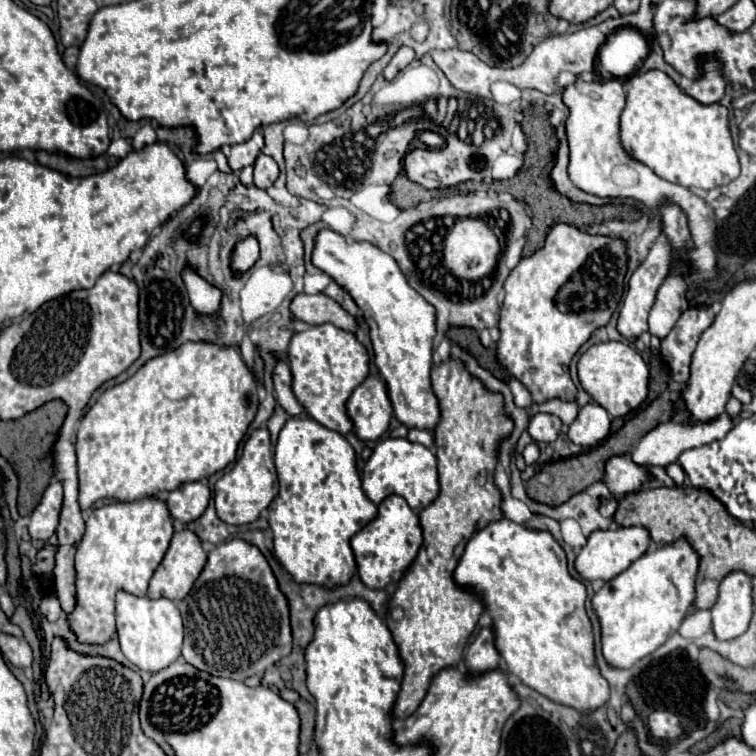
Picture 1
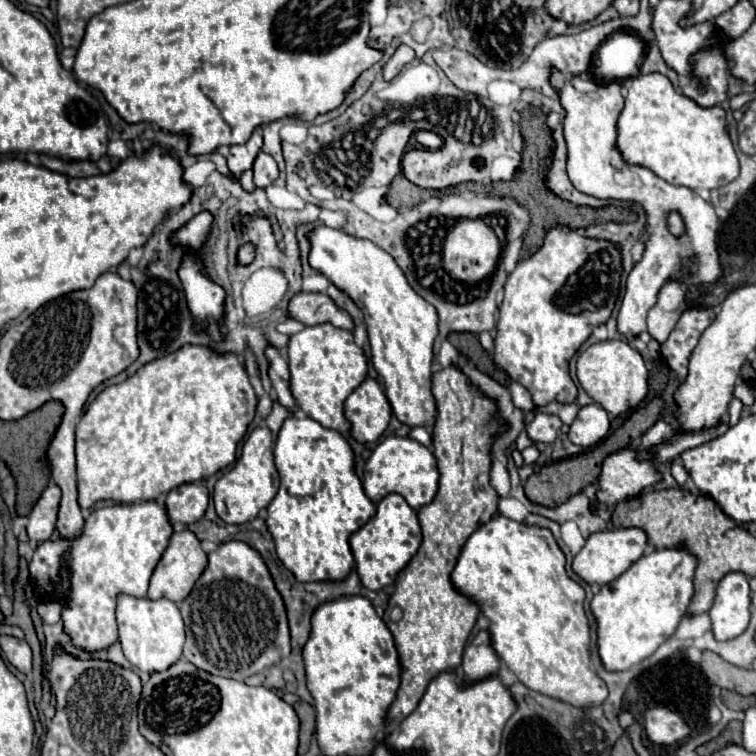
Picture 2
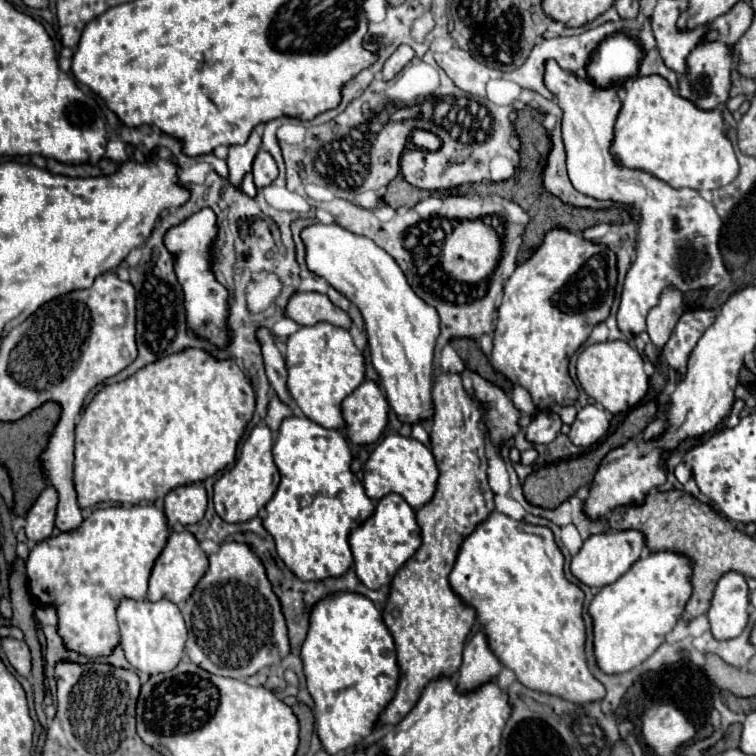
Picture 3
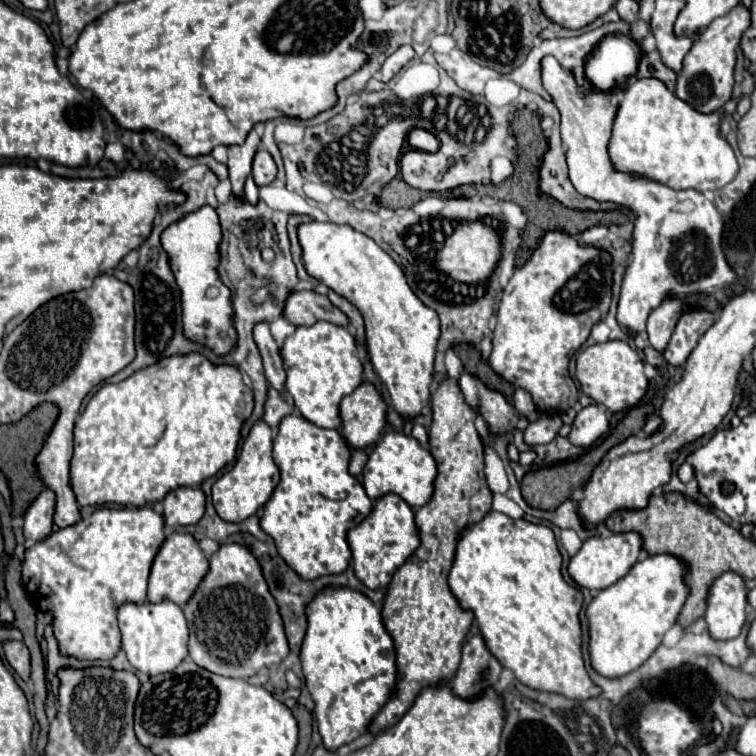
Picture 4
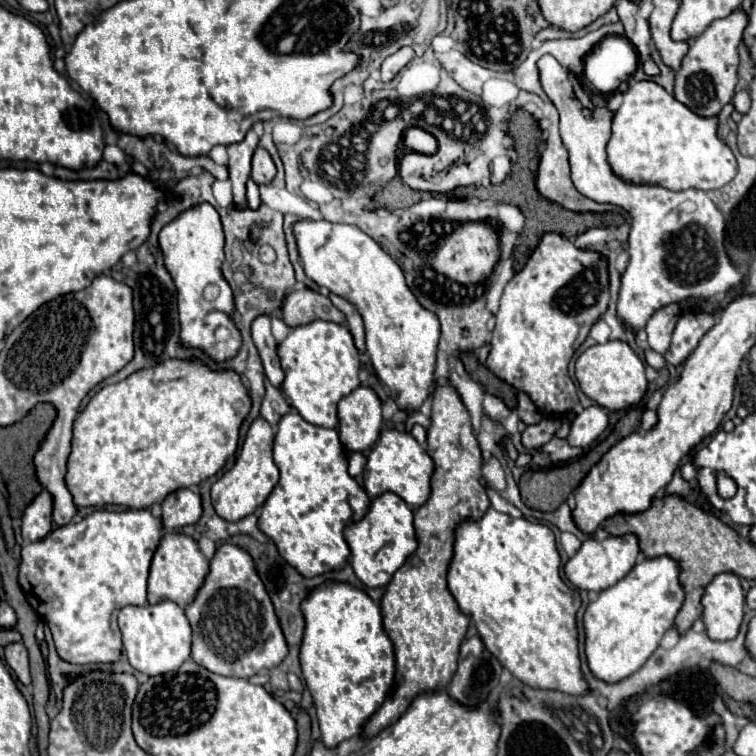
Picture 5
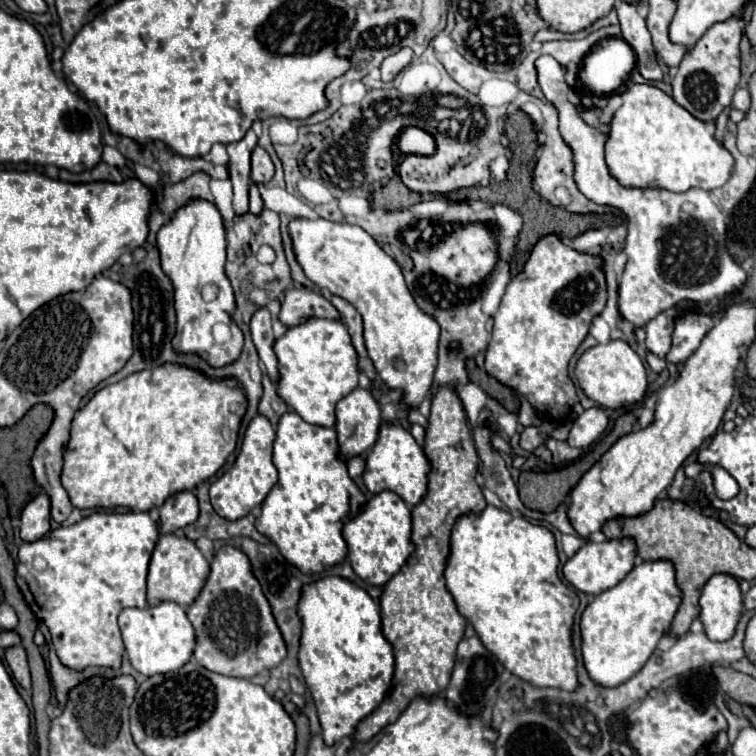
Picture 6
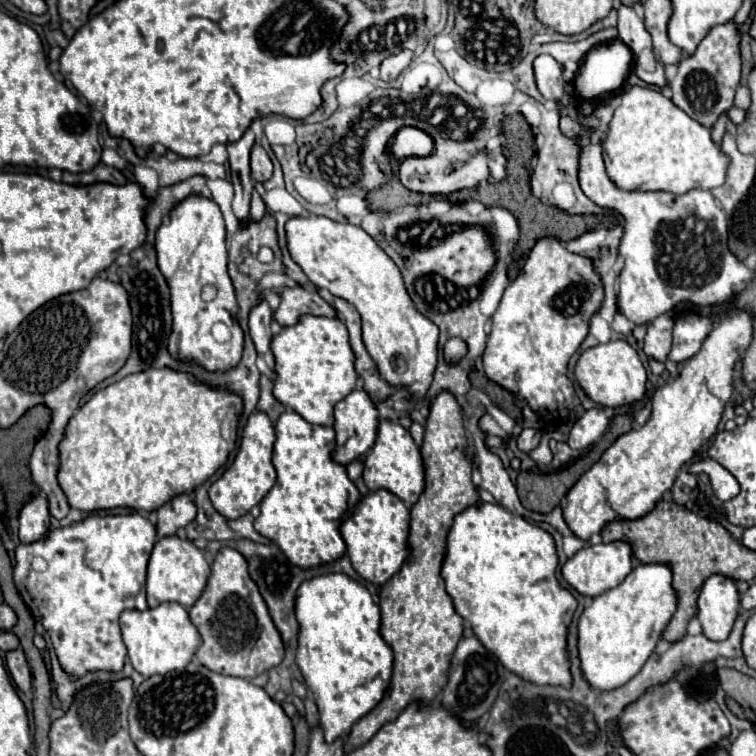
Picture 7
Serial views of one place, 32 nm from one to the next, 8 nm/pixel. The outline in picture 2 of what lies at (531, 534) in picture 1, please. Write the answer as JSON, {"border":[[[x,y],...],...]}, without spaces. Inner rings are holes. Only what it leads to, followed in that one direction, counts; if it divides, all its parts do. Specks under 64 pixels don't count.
{"border":[[[502,514],[492,518],[464,544],[452,572],[452,582],[462,594],[480,606],[486,618],[490,618],[488,630],[492,634],[492,648],[524,686],[576,708],[604,704],[608,698],[608,686],[590,668],[590,624],[584,612],[586,592],[568,576],[566,556],[550,530],[526,526]]]}

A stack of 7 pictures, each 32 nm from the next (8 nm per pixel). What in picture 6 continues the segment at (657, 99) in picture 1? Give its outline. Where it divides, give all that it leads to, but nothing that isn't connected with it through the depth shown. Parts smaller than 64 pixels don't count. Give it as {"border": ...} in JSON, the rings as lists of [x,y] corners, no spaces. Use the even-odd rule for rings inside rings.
{"border":[[[630,84],[622,100],[606,142],[606,164],[622,186],[686,192],[690,188],[714,190],[730,180],[734,158],[714,138],[716,122],[698,120],[654,84]]]}

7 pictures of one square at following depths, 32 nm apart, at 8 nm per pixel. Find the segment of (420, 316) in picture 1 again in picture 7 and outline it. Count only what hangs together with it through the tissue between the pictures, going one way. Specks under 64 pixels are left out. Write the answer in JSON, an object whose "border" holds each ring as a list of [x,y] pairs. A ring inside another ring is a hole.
{"border":[[[324,216],[316,218],[290,218],[286,222],[286,236],[288,236],[288,248],[294,258],[294,262],[304,270],[304,274],[310,278],[312,284],[318,288],[330,290],[334,296],[348,300],[362,316],[362,332],[366,332],[366,350],[376,362],[376,368],[380,376],[390,386],[402,386],[410,392],[412,402],[420,402],[430,384],[432,384],[432,372],[436,368],[438,358],[438,328],[436,324],[418,312],[412,298],[406,292],[402,272],[394,264],[394,260],[360,228],[348,222],[334,222]]]}

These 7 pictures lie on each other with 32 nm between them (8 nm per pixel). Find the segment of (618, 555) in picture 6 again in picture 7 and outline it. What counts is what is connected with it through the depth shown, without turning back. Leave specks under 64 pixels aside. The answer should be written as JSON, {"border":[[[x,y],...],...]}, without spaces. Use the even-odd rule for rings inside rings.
{"border":[[[618,540],[618,542],[600,542],[600,544],[588,544],[582,550],[578,550],[564,566],[562,566],[562,576],[564,580],[576,588],[580,594],[584,596],[598,596],[610,588],[614,588],[616,584],[620,584],[628,572],[632,570],[634,562],[634,554],[632,554],[632,544],[626,540]]]}

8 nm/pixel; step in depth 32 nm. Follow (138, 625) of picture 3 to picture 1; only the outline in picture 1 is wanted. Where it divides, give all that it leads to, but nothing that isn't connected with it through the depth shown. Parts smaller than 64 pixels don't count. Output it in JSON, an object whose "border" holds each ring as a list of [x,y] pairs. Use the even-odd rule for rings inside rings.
{"border":[[[118,590],[116,594],[116,630],[124,656],[146,672],[160,672],[180,656],[184,626],[176,604],[168,598],[152,600]]]}

